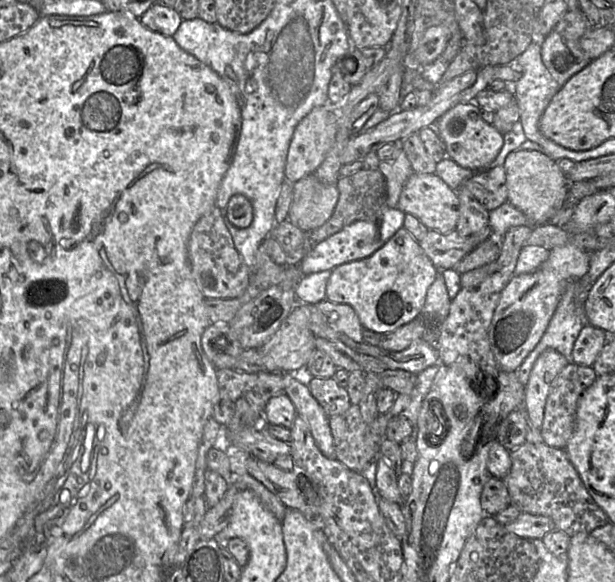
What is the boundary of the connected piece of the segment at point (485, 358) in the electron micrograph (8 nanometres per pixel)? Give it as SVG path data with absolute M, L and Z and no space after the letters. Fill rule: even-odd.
M495 272L476 289L461 288L451 300L449 313L440 325L438 339L439 361L442 366L461 372L477 390L484 376L496 379L501 371L490 347L488 329L501 292L511 280L511 275Z

